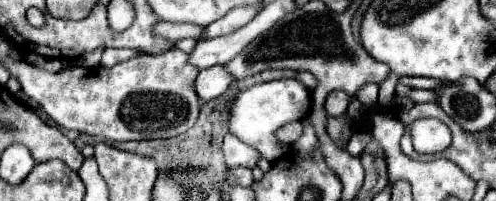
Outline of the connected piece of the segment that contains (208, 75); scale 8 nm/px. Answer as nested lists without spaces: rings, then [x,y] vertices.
[[[216,65],[214,69],[204,69],[196,77],[196,95],[202,103],[208,103],[220,97],[232,81],[234,79],[230,77],[230,73],[226,73],[226,69],[222,69],[222,65]]]

